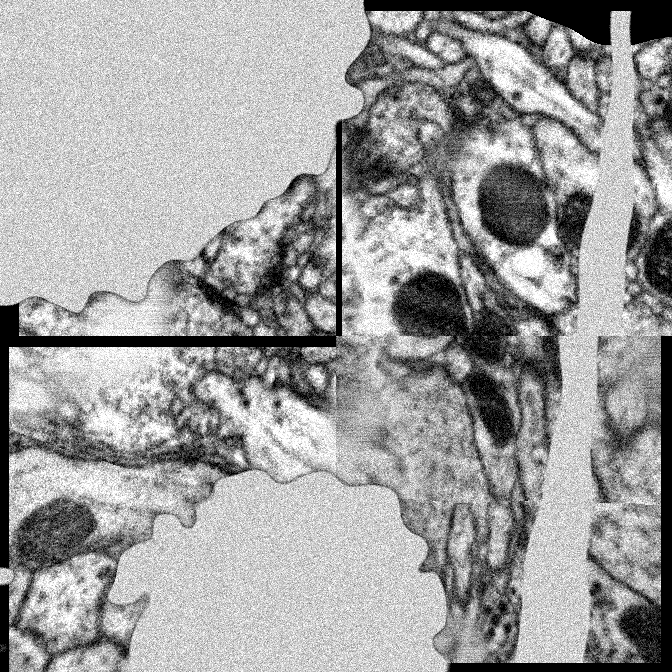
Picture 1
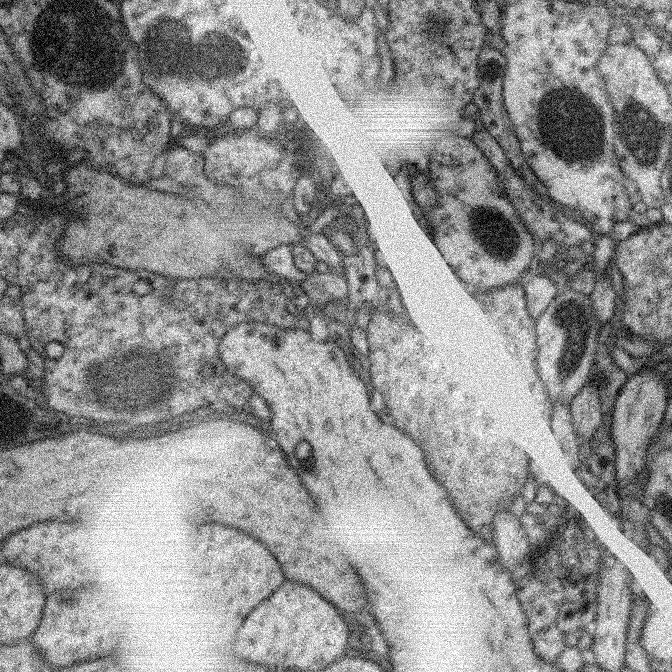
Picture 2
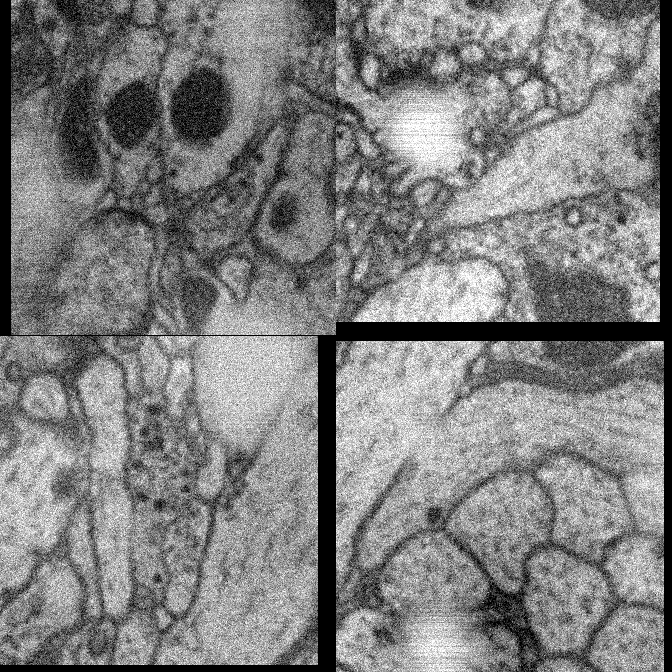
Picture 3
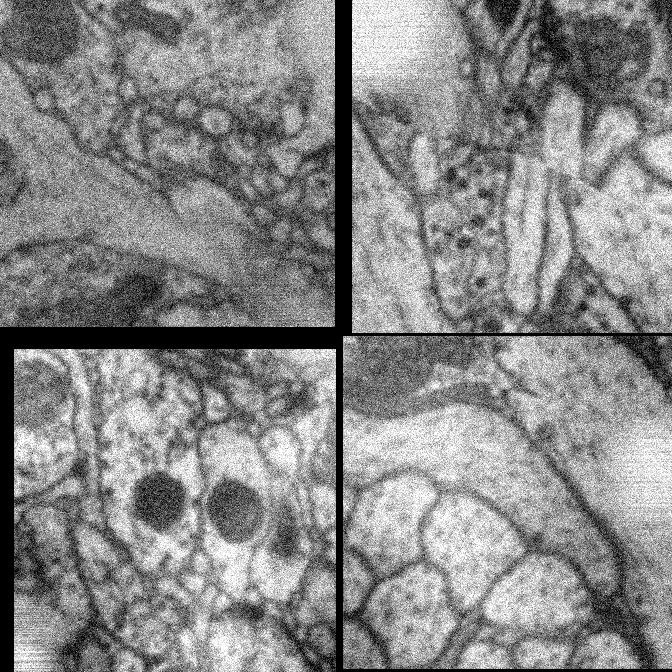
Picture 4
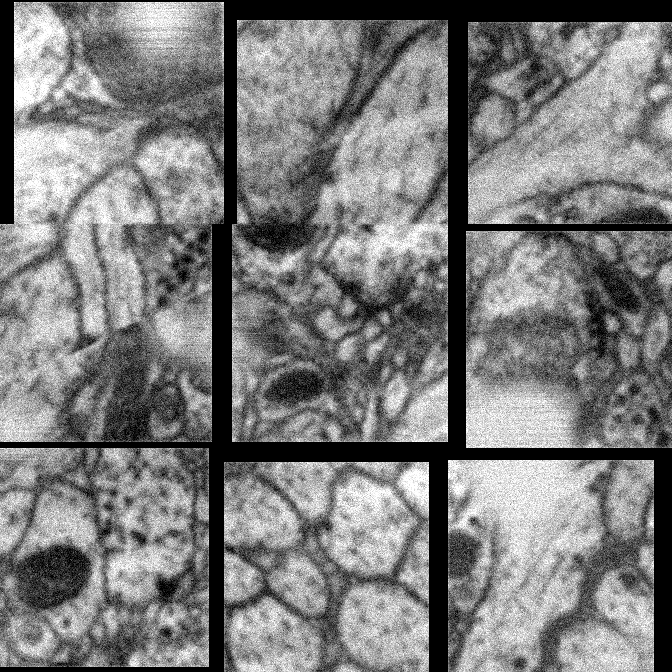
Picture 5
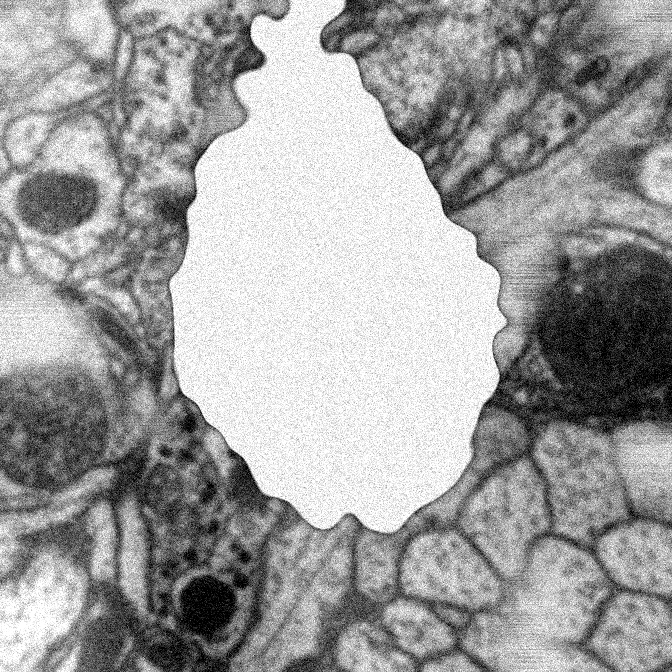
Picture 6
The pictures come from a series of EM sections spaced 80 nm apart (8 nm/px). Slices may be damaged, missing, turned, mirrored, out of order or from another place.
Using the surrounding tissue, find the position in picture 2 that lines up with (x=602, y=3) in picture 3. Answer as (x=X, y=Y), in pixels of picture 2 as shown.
(x=106, y=73)

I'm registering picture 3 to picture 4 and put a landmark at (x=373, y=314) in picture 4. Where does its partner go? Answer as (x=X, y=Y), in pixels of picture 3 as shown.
(x=260, y=611)

